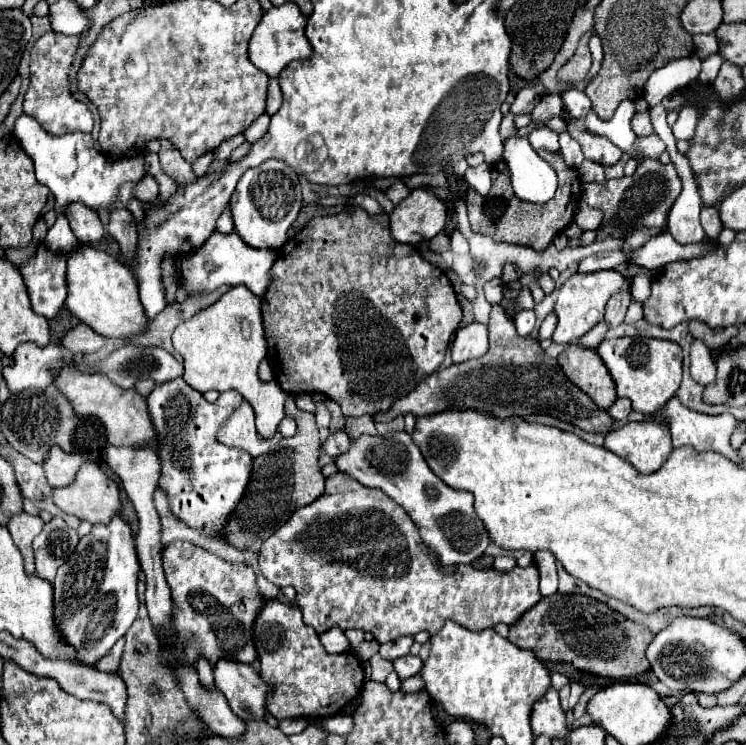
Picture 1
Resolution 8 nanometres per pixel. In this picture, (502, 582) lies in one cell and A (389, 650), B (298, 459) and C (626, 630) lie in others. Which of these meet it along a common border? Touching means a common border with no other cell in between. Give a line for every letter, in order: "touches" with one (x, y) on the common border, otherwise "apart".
A: touches (397, 638)
B: touches (292, 513)
C: touches (524, 611)

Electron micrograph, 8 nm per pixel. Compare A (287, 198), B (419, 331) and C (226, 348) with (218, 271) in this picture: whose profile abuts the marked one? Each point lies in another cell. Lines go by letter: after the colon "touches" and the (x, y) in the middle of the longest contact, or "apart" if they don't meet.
A: touches (250, 245)
B: touches (270, 274)
C: touches (248, 289)

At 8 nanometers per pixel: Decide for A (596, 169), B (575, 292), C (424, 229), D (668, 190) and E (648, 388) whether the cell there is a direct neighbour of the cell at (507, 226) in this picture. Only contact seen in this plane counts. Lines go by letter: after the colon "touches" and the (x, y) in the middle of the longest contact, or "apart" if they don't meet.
A: touches (580, 176)
B: apart
C: apart
D: touches (580, 190)
E: apart

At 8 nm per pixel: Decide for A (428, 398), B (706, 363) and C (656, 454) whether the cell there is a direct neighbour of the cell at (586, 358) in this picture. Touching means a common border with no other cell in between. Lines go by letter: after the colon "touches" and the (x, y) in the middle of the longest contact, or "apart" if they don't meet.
A: touches (578, 386)
B: apart
C: apart

